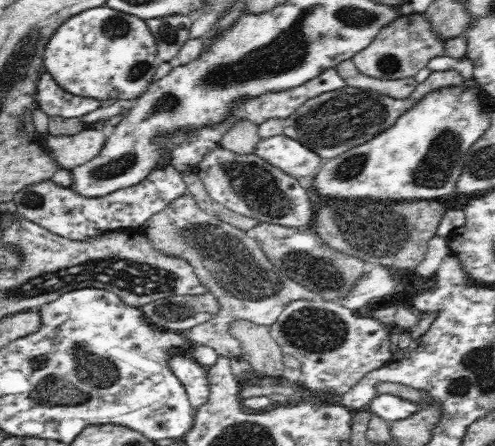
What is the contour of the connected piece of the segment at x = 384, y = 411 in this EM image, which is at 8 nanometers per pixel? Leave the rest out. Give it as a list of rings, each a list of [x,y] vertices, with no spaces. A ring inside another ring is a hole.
[[[390,394],[376,396],[364,410],[390,422],[403,420],[417,414],[421,408],[418,403],[410,402]]]

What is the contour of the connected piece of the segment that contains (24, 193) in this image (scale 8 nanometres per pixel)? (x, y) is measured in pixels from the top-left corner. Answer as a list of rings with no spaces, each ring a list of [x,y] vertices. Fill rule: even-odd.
[[[166,163],[152,170],[151,175],[140,185],[115,190],[98,198],[80,195],[72,189],[62,188],[52,180],[48,180],[20,190],[14,195],[13,200],[22,218],[31,220],[51,233],[70,240],[90,240],[94,236],[142,227],[151,216],[159,213],[168,206],[168,203],[187,192],[182,171],[172,164]]]

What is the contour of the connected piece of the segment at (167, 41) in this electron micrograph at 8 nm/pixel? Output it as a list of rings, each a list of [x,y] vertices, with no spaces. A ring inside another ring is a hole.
[[[181,14],[146,20],[146,24],[157,43],[159,62],[170,62],[172,58],[177,58],[176,54],[189,40],[189,30],[193,21],[194,17],[182,16]]]

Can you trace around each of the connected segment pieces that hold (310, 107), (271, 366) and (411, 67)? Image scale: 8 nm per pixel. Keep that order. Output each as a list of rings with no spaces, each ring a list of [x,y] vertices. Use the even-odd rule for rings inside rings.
[[[455,70],[444,72],[432,71],[422,83],[418,83],[408,98],[390,98],[376,91],[356,87],[342,87],[320,96],[308,99],[296,112],[282,119],[283,134],[296,139],[316,154],[328,160],[365,142],[371,141],[376,135],[390,128],[406,110],[418,104],[424,96],[440,88],[460,86],[463,76]]]
[[[236,320],[230,324],[230,333],[240,341],[240,357],[250,362],[255,374],[282,378],[284,353],[272,338],[270,327]]]
[[[423,13],[400,15],[386,25],[376,39],[351,59],[362,74],[382,80],[398,80],[416,76],[432,58],[444,55],[445,41],[437,34]]]

